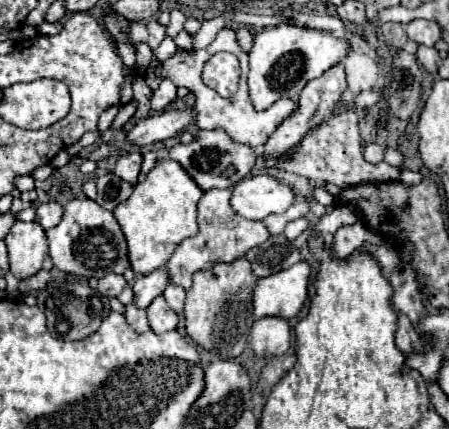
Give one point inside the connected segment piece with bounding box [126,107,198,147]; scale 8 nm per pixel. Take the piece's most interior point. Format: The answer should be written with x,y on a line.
160,126

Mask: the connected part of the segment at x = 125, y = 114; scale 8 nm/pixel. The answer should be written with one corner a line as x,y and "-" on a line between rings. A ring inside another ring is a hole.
132,100
130,103
123,105
116,117
114,118
111,128
121,128
127,120
134,114
136,108
138,106
138,103
136,100

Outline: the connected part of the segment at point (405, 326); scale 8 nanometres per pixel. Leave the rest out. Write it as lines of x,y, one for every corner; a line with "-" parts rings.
398,313
398,329
396,329
396,347
402,353
414,353
424,349
424,341
414,333
414,325
406,319
404,313

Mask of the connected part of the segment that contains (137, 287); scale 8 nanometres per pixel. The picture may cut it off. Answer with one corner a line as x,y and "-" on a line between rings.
160,267
158,271
152,271
150,275
142,275
134,283
134,301
138,307
146,309
154,297
162,295
166,285
170,283
170,277
166,275
166,269

